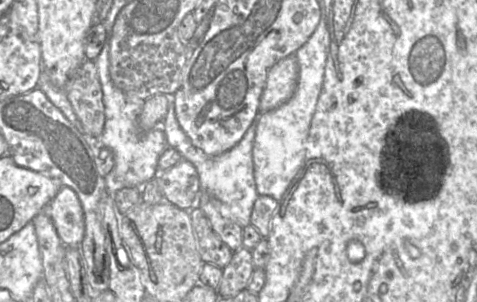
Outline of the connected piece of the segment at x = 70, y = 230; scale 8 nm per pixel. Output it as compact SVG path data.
M61 186L44 209L66 247L80 247L85 234L84 212L75 191Z

